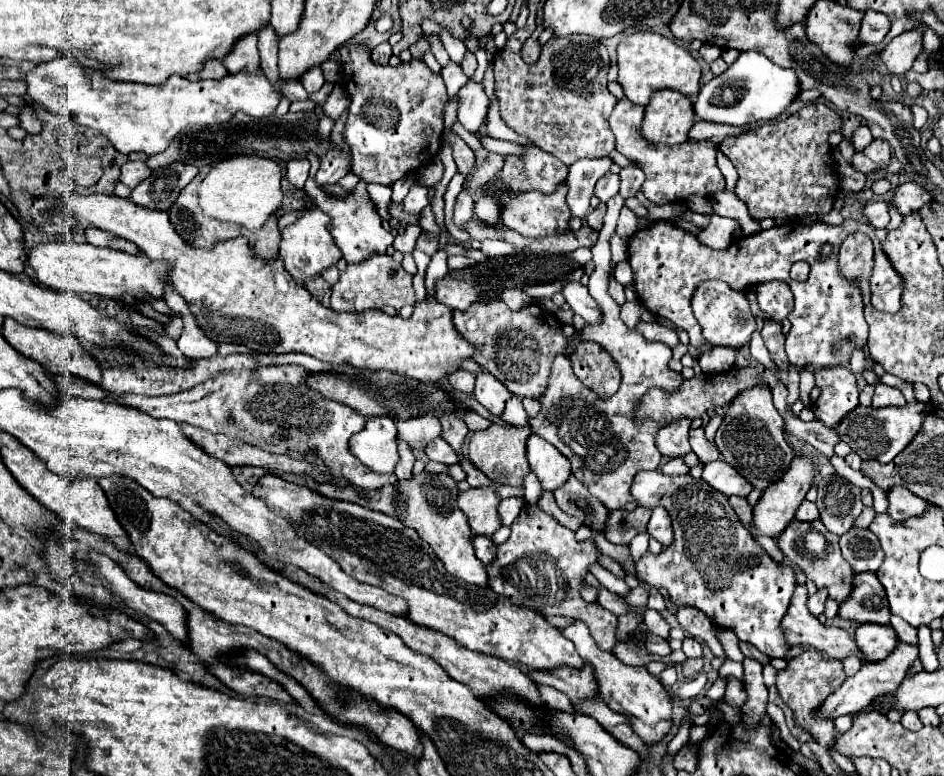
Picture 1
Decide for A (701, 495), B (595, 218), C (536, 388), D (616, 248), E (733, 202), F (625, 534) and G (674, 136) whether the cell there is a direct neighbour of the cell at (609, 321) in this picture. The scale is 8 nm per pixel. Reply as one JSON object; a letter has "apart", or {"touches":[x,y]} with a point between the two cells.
{"A":{"touches":[633,480]},"B":{"touches":[604,216]},"C":{"touches":[551,367]},"D":{"touches":[610,253]},"E":"apart","F":{"touches":[623,510]},"G":"apart"}

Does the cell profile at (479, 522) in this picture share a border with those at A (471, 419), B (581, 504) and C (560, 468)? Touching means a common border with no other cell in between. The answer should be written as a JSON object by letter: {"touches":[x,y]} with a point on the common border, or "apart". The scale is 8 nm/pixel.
{"A":"apart","B":"apart","C":"apart"}

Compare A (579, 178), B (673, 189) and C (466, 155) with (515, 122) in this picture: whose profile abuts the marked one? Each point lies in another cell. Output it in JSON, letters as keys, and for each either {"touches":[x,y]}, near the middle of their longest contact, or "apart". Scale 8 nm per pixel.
{"A":{"touches":[588,158]},"B":{"touches":[610,126]},"C":"apart"}

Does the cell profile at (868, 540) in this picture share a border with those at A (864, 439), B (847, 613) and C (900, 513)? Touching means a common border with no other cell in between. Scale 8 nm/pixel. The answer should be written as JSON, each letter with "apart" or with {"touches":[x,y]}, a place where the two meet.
{"A":"apart","B":{"touches":[865,571]},"C":"apart"}

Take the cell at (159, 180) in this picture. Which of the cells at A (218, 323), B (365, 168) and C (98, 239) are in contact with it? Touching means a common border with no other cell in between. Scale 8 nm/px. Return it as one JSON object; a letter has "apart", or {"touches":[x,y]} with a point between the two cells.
{"A":{"touches":[146,207]},"B":"apart","C":"apart"}

